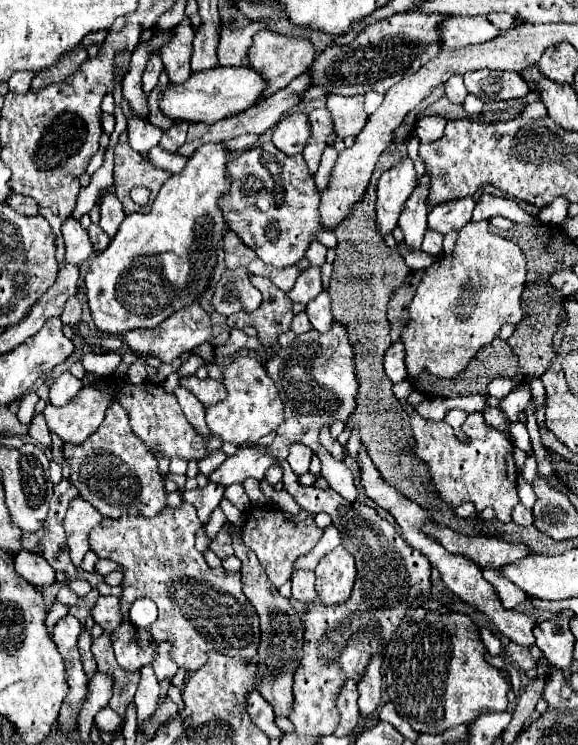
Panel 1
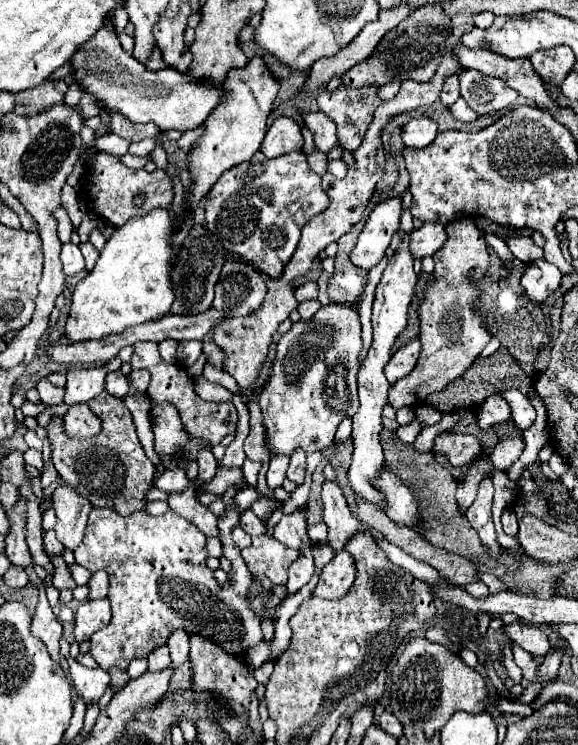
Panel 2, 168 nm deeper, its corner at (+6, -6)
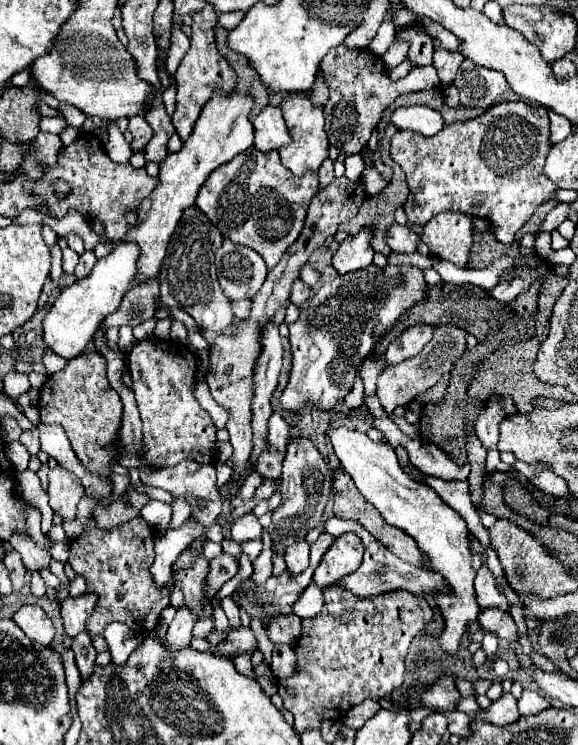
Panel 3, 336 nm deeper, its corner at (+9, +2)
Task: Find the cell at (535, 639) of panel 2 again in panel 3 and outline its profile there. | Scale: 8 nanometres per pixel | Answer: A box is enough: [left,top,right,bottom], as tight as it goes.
[477,608,519,642]

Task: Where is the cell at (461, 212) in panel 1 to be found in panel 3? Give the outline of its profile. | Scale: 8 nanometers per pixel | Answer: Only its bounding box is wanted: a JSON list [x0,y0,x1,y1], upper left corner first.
[385,224,419,252]

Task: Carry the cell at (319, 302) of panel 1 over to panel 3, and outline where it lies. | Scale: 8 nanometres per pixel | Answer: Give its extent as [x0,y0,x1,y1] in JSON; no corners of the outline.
[291,280,311,306]

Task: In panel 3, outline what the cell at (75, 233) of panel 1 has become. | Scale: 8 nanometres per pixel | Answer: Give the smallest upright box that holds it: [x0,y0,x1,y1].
[63,246,79,274]

